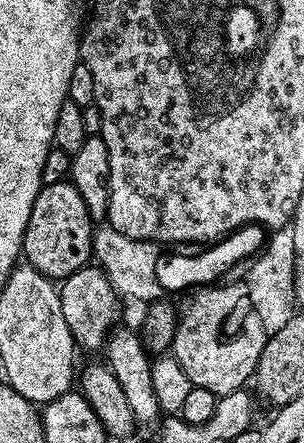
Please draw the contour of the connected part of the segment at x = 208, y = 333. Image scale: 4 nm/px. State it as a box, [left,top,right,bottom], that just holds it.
[170,284,269,395]

